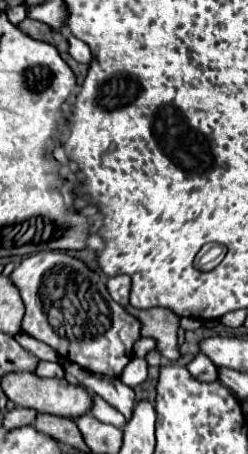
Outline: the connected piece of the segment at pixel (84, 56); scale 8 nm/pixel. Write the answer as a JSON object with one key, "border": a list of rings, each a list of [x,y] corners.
{"border":[[[68,37],[70,41],[70,55],[78,61],[78,63],[90,63],[90,49],[86,43],[82,43],[76,37]]]}

